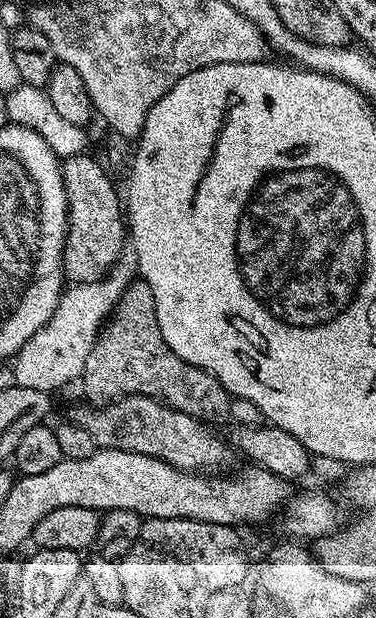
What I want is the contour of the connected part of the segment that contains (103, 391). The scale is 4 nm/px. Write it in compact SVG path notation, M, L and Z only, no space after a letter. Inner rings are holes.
M135 280L124 290L89 352L81 377L86 401L106 404L128 394L156 398L164 406L185 412L208 424L230 419L231 400L227 389L213 375L181 360L165 344L157 324L157 308L149 284Z

